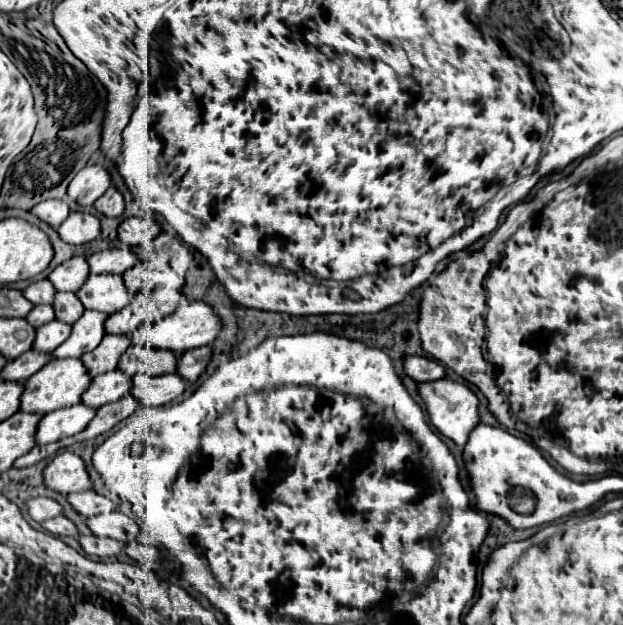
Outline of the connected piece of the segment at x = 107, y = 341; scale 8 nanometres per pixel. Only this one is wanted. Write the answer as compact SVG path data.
M106 335L102 339L102 343L94 351L84 353L80 359L88 367L90 375L108 373L108 371L118 367L118 361L120 361L122 353L130 345L132 345L130 343L130 335Z

